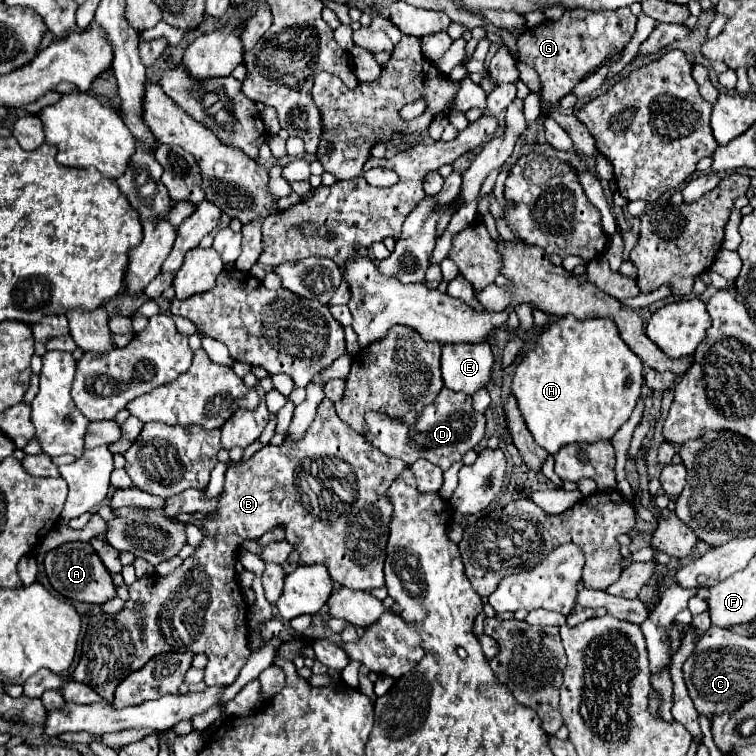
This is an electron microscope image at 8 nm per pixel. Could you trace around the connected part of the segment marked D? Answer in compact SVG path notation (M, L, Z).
M443 389L435 399L435 403L423 409L423 415L415 425L399 423L395 419L387 419L387 415L373 411L367 413L365 419L367 419L365 439L371 445L375 445L381 453L397 457L405 465L413 465L419 457L425 457L427 461L439 465L443 471L447 471L455 461L461 461L461 457L469 449L475 449L485 435L485 417L473 411L471 399L467 395L455 393L451 389Z

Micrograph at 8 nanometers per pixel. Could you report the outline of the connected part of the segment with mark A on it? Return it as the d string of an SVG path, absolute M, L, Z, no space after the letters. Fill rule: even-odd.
M71 541L49 551L45 555L45 571L55 591L61 593L63 597L85 601L85 603L95 603L95 605L103 605L115 597L117 587L113 585L113 577L103 565L103 561L99 559L99 555L95 553L95 549L91 547L91 543Z

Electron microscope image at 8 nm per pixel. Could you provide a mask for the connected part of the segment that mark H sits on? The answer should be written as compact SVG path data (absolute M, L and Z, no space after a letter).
M561 317L557 321L553 321L543 333L541 333L541 339L537 343L535 349L527 351L527 355L523 357L523 361L519 363L517 371L515 371L515 377L513 377L513 395L519 403L519 409L521 409L521 415L525 417L525 423L527 423L527 429L533 433L535 437L535 443L541 445L543 449L547 449L551 455L555 455L561 447L565 445L571 445L571 443L597 443L597 441L609 441L613 439L613 435L619 431L619 427L623 423L629 421L633 409L635 409L635 403L637 399L641 397L641 389L643 389L643 363L641 359L623 343L623 339L619 337L617 333L617 327L611 319L589 319L589 321L577 321L575 317Z

